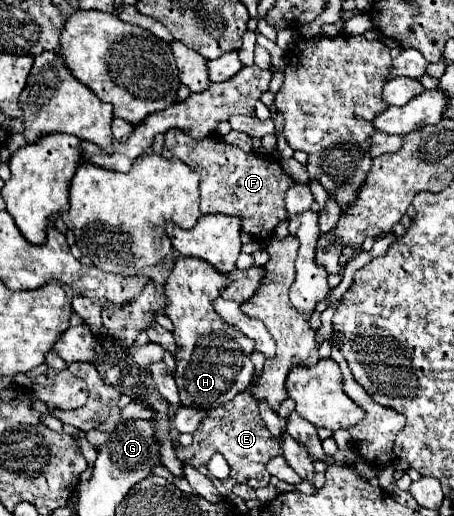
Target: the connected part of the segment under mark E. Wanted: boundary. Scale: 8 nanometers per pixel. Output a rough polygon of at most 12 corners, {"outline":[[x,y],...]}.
{"outline":[[245,391],[209,409],[179,461],[207,471],[221,453],[231,475],[209,479],[223,497],[235,483],[267,487],[281,453]]}

